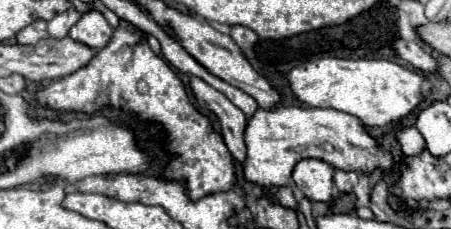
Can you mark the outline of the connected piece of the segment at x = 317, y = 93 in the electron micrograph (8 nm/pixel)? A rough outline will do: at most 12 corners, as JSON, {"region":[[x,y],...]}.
{"region":[[324,56],[288,80],[312,108],[386,126],[426,76],[392,60]]}

